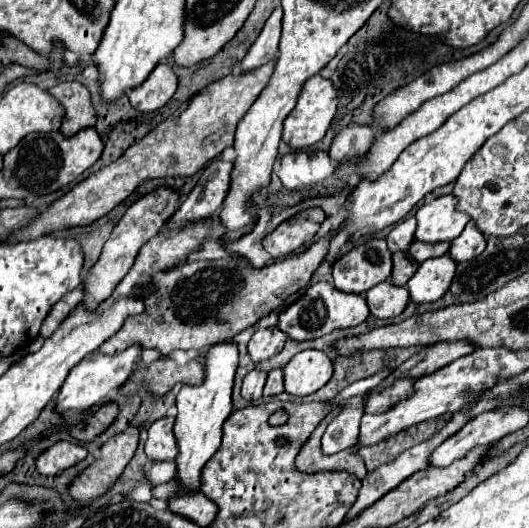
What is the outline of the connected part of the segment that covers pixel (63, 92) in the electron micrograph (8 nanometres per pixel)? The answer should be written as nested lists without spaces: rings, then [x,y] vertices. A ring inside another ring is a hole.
[[[59,82],[49,92],[65,106],[65,118],[63,118],[63,124],[61,124],[61,132],[65,136],[73,136],[83,128],[95,126],[97,112],[91,104],[91,94],[83,84],[79,84],[79,82]]]

